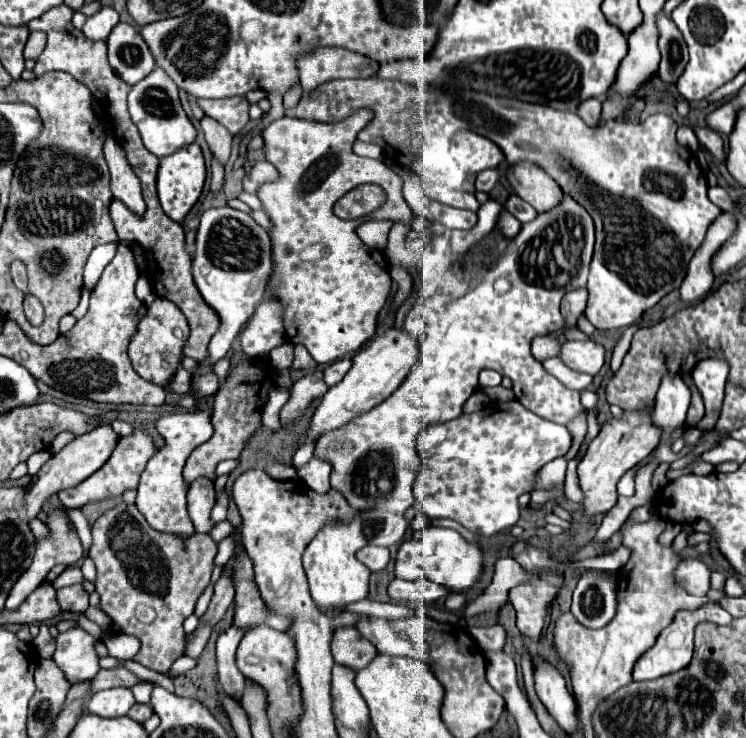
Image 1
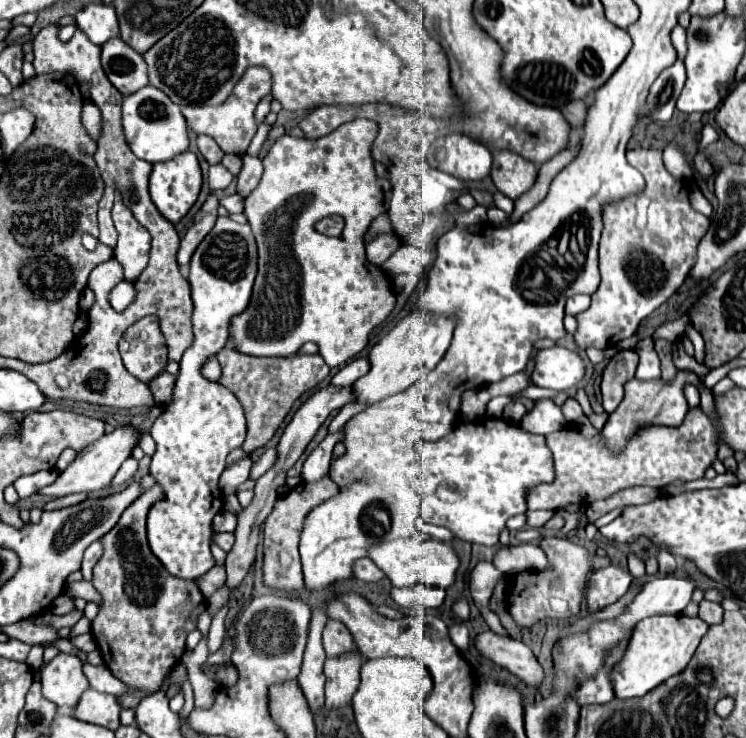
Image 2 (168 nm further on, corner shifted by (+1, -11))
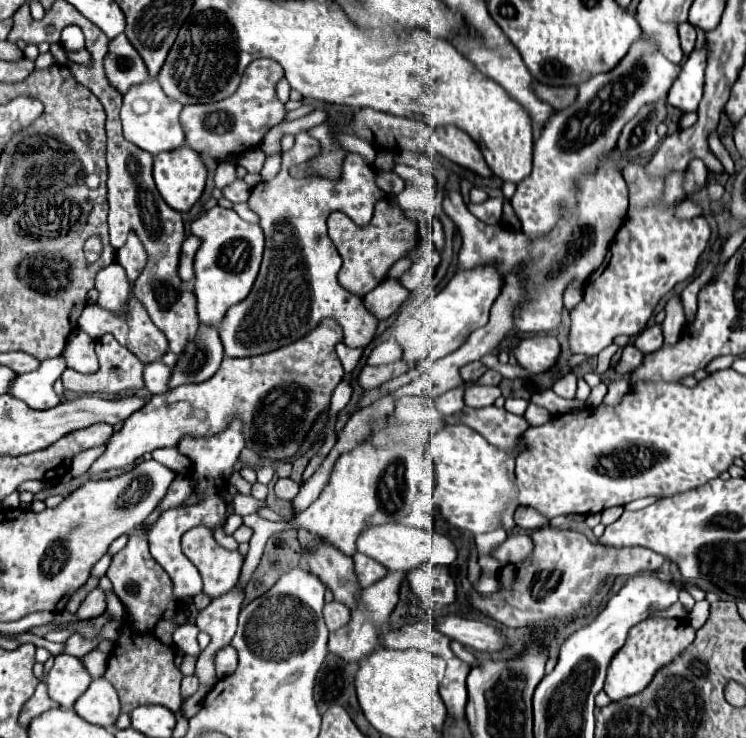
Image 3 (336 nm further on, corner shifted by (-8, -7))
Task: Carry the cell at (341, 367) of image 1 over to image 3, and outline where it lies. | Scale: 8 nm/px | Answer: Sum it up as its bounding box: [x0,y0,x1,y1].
[367,339,401,365]

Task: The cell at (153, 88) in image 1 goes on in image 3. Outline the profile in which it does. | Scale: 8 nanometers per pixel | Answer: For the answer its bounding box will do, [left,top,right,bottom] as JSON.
[121,79,185,155]

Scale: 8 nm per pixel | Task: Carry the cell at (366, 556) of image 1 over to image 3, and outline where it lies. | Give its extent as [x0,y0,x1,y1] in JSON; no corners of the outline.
[353,553,387,589]

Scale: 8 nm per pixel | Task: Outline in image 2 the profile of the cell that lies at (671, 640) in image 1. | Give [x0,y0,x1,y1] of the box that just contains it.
[612,615,710,699]

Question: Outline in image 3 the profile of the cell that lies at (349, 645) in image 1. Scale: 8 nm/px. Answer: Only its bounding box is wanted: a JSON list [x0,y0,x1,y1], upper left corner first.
[323,601,351,631]

